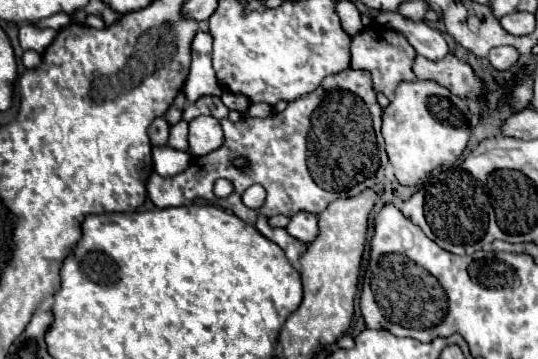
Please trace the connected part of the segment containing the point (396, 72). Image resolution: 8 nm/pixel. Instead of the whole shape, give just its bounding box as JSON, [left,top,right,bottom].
[351,25,417,99]

